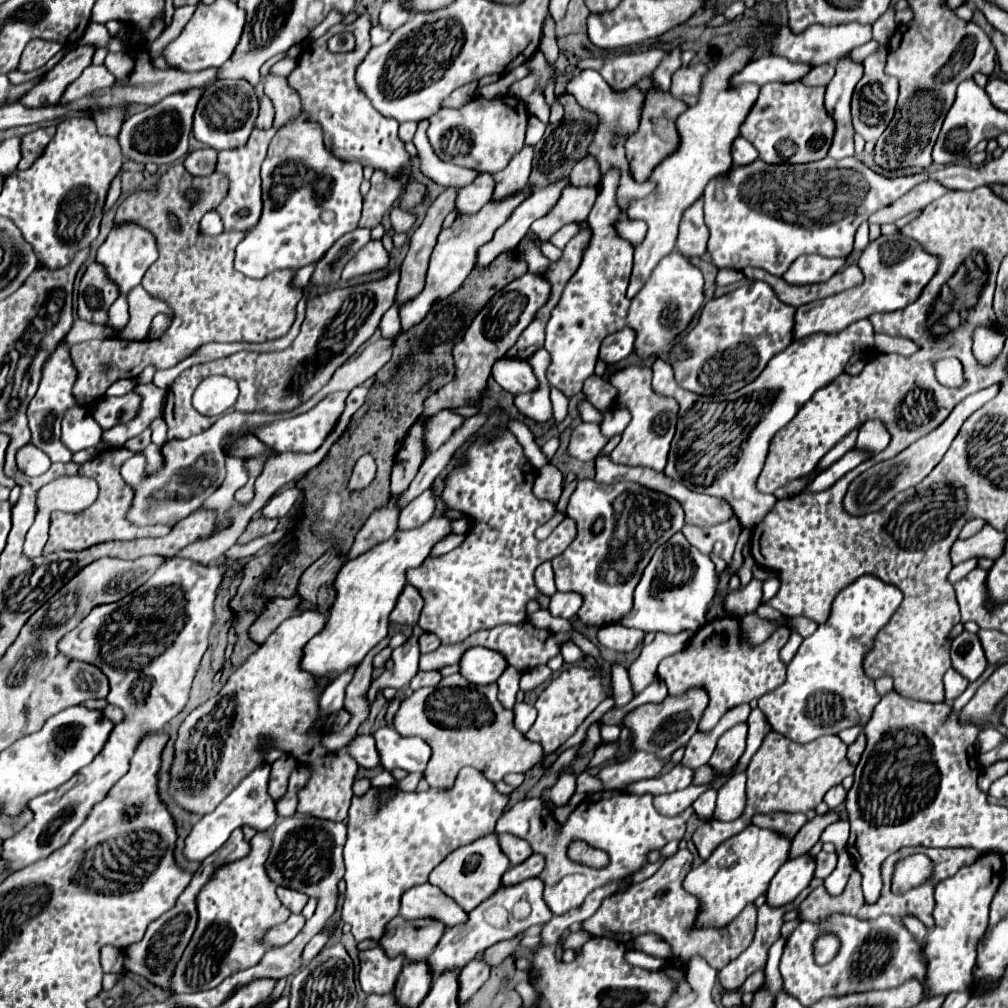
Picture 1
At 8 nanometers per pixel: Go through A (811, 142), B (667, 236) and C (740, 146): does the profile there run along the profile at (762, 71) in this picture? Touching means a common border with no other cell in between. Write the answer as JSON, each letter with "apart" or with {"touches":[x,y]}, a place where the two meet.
{"A":{"touches":[781,82]},"B":{"touches":[744,81]},"C":"apart"}

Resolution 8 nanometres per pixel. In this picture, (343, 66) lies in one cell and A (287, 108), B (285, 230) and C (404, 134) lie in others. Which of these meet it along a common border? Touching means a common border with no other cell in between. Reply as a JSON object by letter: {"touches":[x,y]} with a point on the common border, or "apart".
{"A":{"touches":[296,92]},"B":{"touches":[324,143]},"C":{"touches":[398,136]}}

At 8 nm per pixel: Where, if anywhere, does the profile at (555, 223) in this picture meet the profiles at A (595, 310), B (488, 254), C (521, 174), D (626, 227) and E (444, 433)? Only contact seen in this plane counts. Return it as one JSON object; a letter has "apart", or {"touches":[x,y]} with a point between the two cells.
{"A":{"touches":[592,205]},"B":{"touches":[550,209]},"C":"apart","D":"apart","E":"apart"}

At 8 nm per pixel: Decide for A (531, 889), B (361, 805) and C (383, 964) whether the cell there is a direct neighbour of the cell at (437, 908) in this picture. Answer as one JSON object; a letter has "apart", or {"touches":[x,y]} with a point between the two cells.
{"A":{"touches":[459,923]},"B":{"touches":[406,891]},"C":"apart"}

